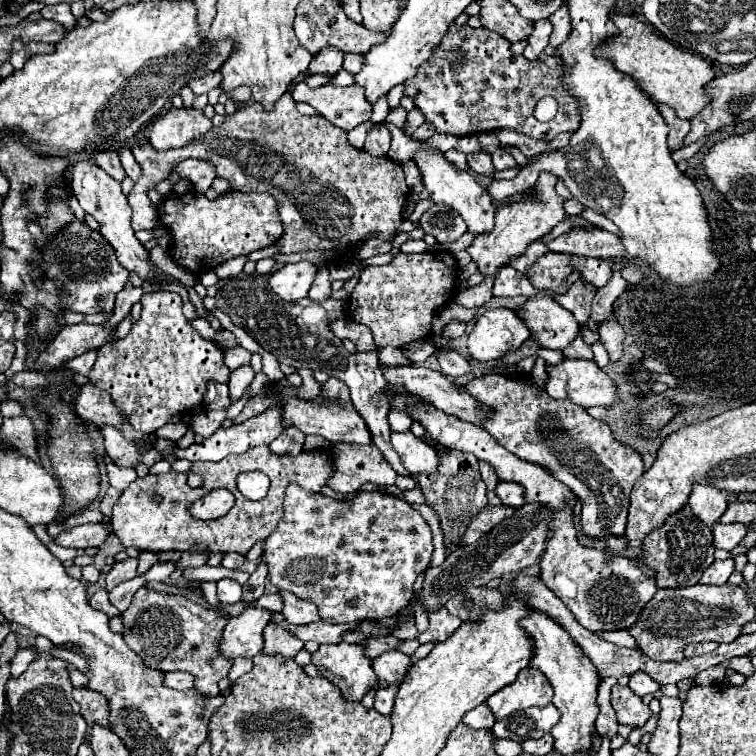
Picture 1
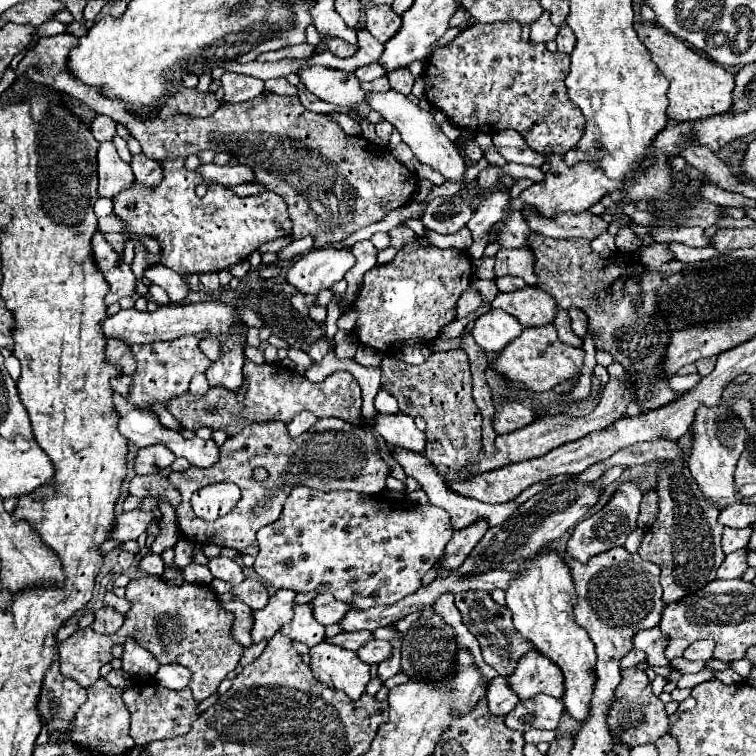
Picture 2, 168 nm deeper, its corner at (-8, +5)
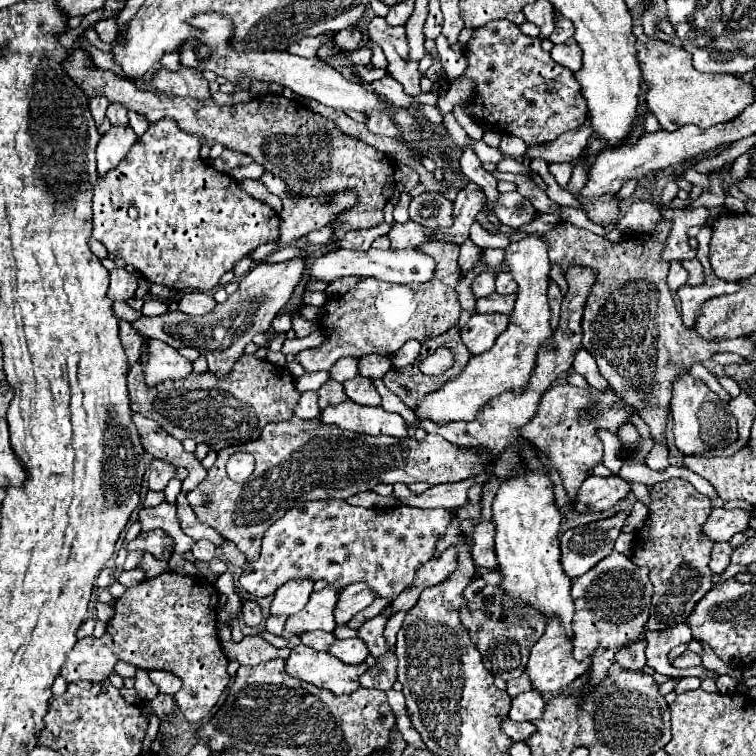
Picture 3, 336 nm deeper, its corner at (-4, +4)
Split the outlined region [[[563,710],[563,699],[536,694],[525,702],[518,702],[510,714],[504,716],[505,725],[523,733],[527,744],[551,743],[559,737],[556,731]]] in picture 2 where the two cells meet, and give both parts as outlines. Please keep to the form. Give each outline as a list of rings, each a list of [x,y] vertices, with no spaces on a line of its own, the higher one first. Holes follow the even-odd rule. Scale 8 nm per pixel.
[[[536,694],[525,702],[518,702],[510,714],[504,716],[505,725],[519,733],[531,729],[557,731],[563,710],[563,699]]]
[[[531,729],[526,730],[526,732],[523,733],[523,737],[525,743],[539,745],[541,743],[551,743],[551,741],[555,741],[555,738],[559,736],[556,731]]]

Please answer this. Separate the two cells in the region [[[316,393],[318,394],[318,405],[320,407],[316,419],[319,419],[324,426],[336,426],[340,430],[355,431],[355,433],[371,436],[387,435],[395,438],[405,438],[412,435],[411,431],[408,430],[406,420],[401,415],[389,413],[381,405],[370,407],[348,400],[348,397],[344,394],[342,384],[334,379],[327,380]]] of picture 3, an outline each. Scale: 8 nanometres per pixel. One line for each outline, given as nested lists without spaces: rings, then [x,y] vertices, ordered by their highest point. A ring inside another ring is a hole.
[[[334,379],[327,380],[324,385],[319,387],[316,393],[318,394],[318,405],[320,408],[338,405],[348,400],[348,397],[344,394],[342,384]]]
[[[347,400],[338,405],[320,408],[316,416],[324,426],[336,426],[340,430],[355,431],[355,433],[371,436],[391,436],[405,438],[411,434],[406,420],[397,413],[389,413],[381,407],[359,405]]]

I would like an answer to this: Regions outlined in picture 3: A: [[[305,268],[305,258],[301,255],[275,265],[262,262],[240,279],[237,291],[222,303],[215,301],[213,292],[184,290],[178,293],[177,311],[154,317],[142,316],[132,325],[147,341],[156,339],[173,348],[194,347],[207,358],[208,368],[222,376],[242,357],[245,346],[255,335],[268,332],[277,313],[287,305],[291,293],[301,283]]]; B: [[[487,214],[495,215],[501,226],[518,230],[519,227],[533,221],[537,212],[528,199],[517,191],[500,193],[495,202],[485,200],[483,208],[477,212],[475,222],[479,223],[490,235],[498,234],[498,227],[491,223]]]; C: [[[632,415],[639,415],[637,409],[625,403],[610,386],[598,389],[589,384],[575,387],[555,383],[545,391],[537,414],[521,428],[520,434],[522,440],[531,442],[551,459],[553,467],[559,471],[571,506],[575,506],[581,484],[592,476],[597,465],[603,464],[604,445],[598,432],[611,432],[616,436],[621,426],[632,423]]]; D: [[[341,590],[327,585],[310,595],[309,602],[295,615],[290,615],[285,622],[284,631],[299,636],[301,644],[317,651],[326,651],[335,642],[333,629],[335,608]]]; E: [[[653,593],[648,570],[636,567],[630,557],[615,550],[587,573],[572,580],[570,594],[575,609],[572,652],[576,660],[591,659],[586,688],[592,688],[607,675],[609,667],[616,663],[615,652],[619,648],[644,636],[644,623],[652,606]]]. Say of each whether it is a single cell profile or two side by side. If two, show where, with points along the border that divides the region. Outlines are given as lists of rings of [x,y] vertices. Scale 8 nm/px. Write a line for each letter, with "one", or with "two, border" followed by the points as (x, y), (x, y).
A: two, border (218, 303), (207, 314), (189, 315), (178, 310)
B: one
C: one
D: two, border (331, 632), (317, 629), (305, 631), (297, 635)
E: one

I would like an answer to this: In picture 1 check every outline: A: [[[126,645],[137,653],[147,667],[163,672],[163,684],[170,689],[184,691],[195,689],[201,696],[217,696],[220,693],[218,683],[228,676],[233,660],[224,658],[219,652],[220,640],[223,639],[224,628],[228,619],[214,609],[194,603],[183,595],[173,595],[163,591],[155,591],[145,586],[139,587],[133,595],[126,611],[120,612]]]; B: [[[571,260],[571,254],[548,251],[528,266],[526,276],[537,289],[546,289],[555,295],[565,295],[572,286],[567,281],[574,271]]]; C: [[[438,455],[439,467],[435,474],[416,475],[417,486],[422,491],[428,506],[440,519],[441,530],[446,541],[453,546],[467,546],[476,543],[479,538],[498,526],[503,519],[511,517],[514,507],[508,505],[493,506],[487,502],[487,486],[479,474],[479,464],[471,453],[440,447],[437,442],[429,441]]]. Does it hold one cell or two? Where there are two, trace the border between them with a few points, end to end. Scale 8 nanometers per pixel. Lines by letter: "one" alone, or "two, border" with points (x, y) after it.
A: two, border (163, 673), (165, 671), (183, 670), (193, 677), (193, 687)
B: one
C: two, border (488, 504), (468, 523), (465, 531), (459, 538), (458, 545)

